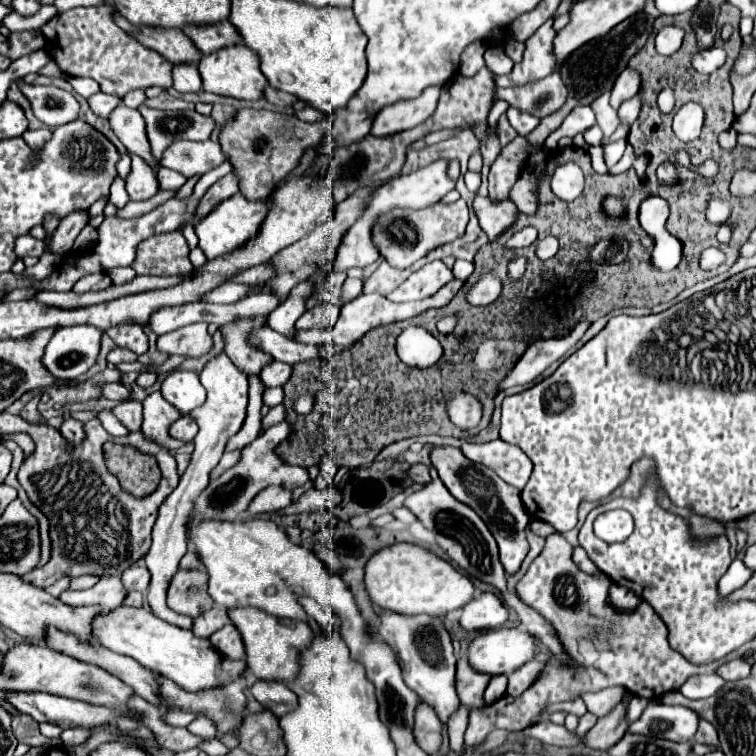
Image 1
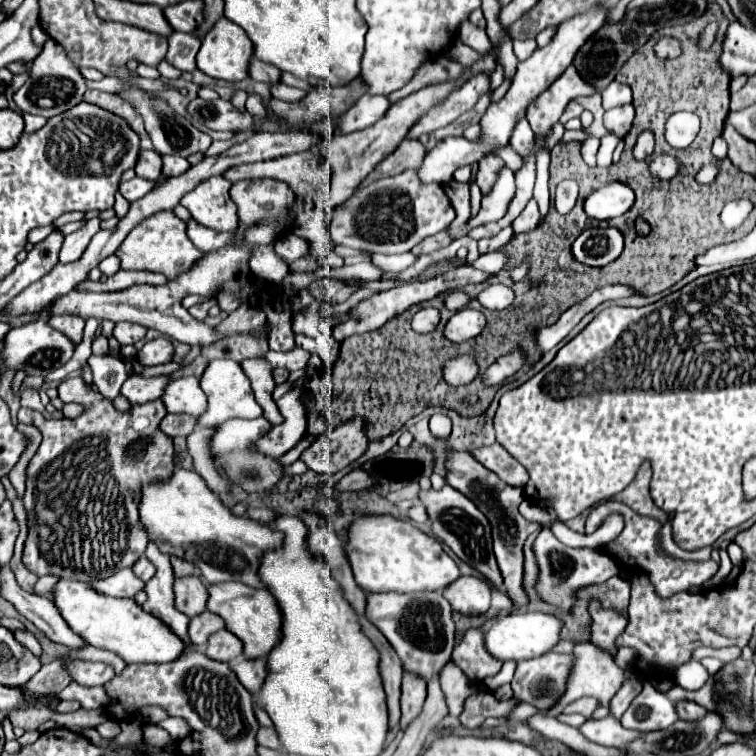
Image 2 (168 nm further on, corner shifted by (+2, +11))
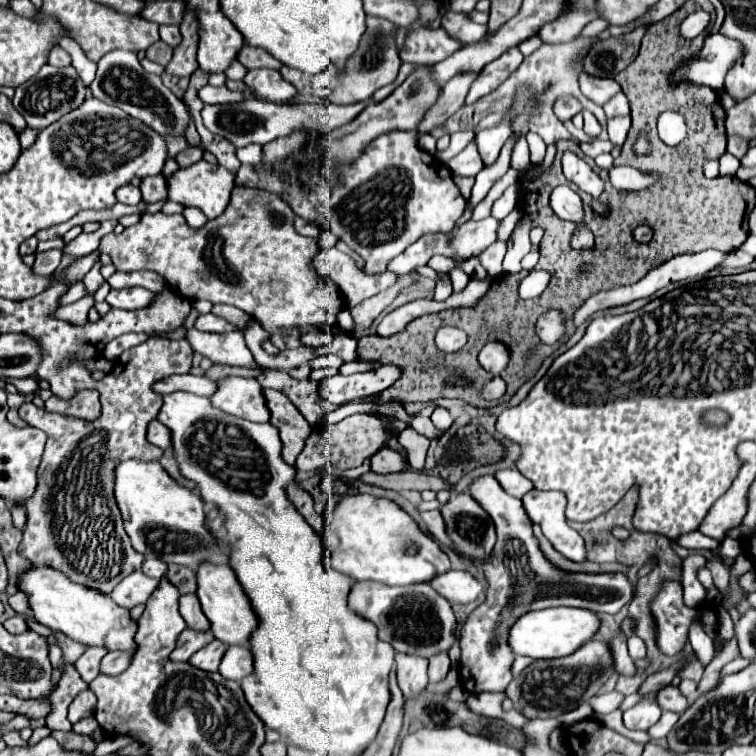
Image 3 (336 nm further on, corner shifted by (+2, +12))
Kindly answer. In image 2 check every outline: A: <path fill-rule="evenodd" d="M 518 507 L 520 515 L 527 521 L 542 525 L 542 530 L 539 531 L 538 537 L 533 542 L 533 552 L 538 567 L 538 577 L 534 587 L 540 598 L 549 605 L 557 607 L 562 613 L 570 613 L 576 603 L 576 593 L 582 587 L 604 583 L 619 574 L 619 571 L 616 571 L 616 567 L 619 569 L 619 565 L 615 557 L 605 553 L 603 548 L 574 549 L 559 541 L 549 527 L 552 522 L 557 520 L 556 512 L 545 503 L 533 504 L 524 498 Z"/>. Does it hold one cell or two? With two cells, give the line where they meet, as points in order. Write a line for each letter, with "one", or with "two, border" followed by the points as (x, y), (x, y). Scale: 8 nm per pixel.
A: one

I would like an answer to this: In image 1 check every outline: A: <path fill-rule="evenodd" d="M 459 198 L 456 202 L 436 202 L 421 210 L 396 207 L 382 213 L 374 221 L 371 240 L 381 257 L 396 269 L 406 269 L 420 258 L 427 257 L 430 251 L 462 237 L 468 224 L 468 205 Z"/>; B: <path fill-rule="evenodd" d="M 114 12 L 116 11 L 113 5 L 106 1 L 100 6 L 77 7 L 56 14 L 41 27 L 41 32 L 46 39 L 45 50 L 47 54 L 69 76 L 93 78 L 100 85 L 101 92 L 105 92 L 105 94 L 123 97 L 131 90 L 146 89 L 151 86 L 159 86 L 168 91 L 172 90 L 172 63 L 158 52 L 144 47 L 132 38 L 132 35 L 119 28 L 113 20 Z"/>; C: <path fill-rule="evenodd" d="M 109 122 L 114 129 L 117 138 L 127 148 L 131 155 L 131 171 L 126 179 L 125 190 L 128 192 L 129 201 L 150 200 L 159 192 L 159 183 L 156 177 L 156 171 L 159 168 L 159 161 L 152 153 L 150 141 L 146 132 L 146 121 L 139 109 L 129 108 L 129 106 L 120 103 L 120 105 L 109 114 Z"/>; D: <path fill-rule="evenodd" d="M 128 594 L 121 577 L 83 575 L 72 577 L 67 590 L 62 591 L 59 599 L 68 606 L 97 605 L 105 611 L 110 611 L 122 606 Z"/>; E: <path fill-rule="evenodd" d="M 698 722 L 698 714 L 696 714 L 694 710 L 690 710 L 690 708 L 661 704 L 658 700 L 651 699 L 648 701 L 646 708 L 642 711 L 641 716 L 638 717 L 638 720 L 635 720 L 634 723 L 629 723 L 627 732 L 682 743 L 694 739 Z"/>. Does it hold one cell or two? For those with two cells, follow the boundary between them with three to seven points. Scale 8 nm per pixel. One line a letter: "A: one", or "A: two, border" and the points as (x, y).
A: one
B: one
C: two, border (132, 156), (134, 154), (137, 155), (155, 171)
D: two, border (99, 577), (90, 587), (76, 590), (67, 589)
E: one

